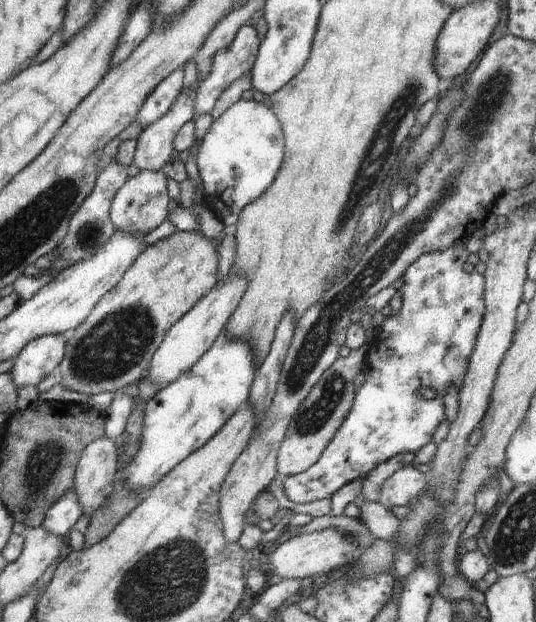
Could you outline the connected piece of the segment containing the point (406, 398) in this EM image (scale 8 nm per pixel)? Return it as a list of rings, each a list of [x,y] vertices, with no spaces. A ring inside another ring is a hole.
[[[454,243],[443,250],[422,254],[407,267],[407,272],[402,276],[403,284],[398,289],[401,309],[393,318],[384,320],[375,330],[373,340],[368,343],[366,381],[358,388],[349,414],[313,466],[283,479],[285,496],[293,504],[330,500],[342,486],[352,480],[361,481],[378,464],[401,453],[416,453],[432,442],[437,427],[446,420],[445,405],[439,393],[447,390],[451,384],[463,386],[469,357],[474,351],[486,309],[484,276],[476,272],[467,273],[463,269],[468,255],[465,246]],[[423,386],[433,388],[438,394],[431,399],[420,398],[417,390]]]

